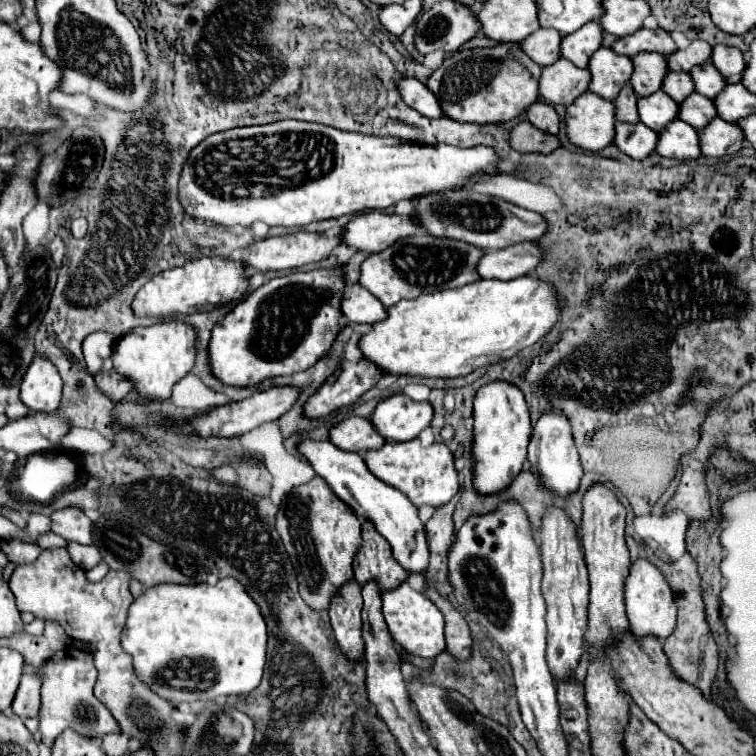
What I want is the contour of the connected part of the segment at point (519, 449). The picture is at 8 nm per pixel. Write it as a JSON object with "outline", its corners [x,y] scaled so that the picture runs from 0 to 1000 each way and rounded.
{"outline":[[[646,507],[635,512],[627,528],[627,583],[624,583],[624,642],[635,655],[667,649],[693,620],[696,591],[701,586],[701,549],[693,522],[675,507]]]}

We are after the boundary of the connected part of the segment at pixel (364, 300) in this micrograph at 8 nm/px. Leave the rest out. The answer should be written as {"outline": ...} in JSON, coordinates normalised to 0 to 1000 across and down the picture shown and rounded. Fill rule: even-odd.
{"outline":[[[458,377],[452,414],[468,427],[500,427],[511,417],[511,406],[479,377]]]}

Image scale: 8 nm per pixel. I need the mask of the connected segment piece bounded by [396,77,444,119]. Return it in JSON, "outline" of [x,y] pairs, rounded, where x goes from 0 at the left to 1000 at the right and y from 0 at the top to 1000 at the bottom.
{"outline":[[[529,102],[524,107],[524,118],[529,123],[529,128],[534,131],[534,136],[545,144],[550,144],[553,149],[563,152],[563,155],[574,155],[574,157],[585,157],[585,144],[577,134],[577,128],[566,120],[566,115],[561,110],[556,110],[553,104],[545,102]]]}

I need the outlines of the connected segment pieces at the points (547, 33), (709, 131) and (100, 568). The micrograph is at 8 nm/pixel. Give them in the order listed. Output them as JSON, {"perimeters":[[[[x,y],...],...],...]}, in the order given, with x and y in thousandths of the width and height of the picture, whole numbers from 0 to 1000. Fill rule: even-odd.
{"perimeters":[[[[712,38],[698,52],[688,57],[690,67],[714,89],[722,89],[725,83],[735,83],[741,78],[741,54],[743,46],[733,38]]],[[[952,155],[942,157],[937,168],[923,173],[926,200],[931,208],[958,208],[979,200],[984,179],[974,163],[960,163]]],[[[135,742],[135,745],[130,745],[127,750],[122,750],[122,753],[114,755],[114,766],[122,769],[122,771],[127,771],[127,769],[132,769],[140,758],[143,758],[143,747]]]]}

